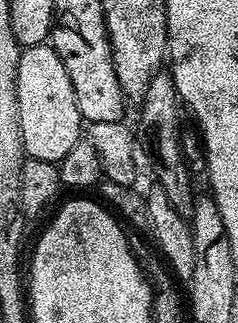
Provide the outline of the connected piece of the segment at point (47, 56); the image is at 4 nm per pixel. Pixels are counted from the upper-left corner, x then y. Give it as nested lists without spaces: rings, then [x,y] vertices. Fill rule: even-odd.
[[[51,44],[21,48],[18,59],[18,119],[22,119],[24,152],[34,159],[58,163],[63,157],[70,155],[70,147],[74,147],[82,139],[82,118],[78,111],[78,99],[74,99],[74,83],[70,83],[70,75],[66,75],[66,67],[62,67],[62,59],[58,59]]]

